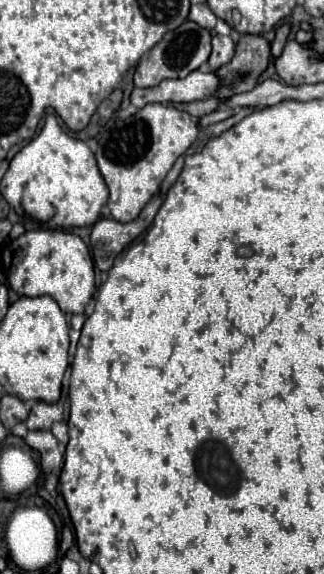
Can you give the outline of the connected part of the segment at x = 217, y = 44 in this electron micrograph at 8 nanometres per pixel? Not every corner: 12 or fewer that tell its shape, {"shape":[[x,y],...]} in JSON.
{"shape":[[213,37],[209,69],[217,71],[233,57],[231,37]]}

